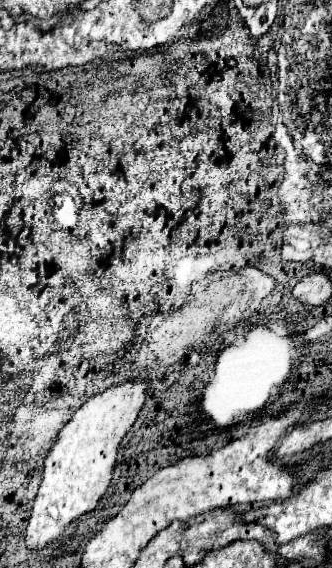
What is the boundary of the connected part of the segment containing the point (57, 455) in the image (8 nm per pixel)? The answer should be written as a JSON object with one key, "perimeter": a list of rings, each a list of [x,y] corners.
{"perimeter":[[[125,381],[117,387],[105,389],[91,397],[83,407],[77,409],[73,419],[57,433],[43,467],[43,479],[39,493],[31,507],[29,525],[25,531],[27,547],[31,551],[43,549],[49,541],[57,539],[63,529],[79,515],[93,511],[97,501],[109,487],[117,447],[129,427],[135,423],[139,409],[145,403],[145,383]]]}

